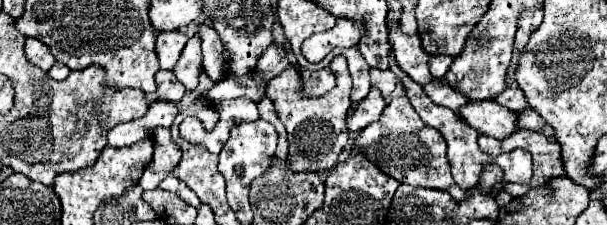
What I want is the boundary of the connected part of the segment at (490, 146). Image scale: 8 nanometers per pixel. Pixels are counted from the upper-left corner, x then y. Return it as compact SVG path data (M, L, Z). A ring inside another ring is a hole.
M518 130L504 140L496 140L490 136L478 136L478 146L482 152L486 152L490 156L498 156L498 154L514 150L514 148L524 148L532 154L532 158L534 158L532 180L524 186L522 184L510 184L504 188L514 198L524 196L534 186L546 186L550 180L554 180L558 176L566 176L560 142L556 138L546 138L540 132Z

